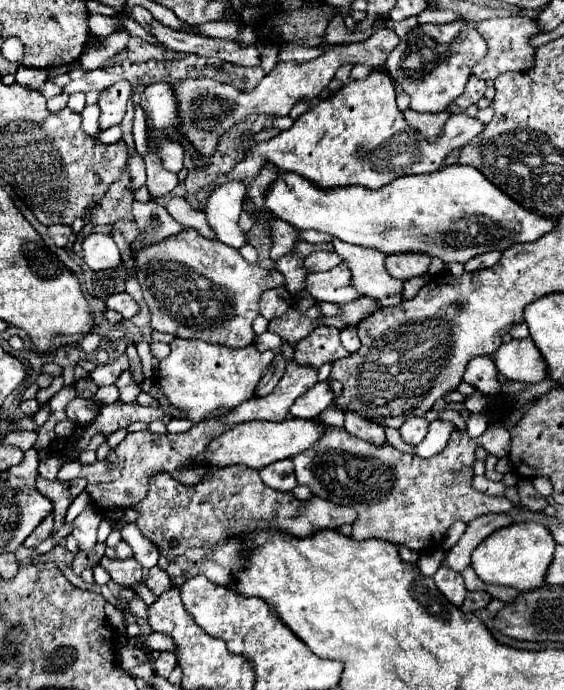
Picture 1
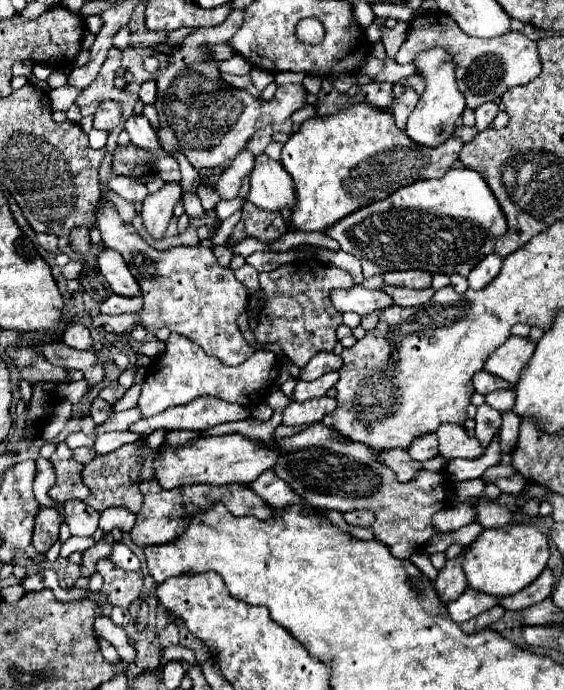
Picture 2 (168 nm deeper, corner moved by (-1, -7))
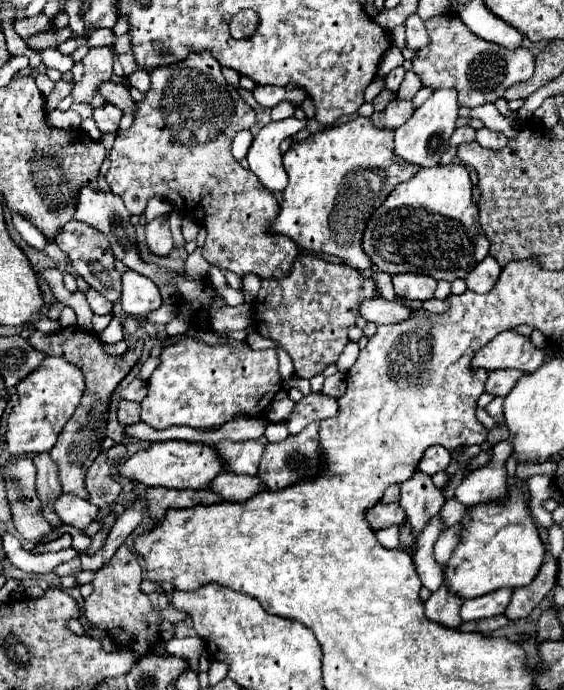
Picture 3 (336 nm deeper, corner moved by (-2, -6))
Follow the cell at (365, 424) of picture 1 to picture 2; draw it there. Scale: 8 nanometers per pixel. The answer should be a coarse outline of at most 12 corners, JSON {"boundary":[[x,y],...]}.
{"boundary":[[403,449],[385,451],[381,461],[401,483],[415,479],[419,461]]}

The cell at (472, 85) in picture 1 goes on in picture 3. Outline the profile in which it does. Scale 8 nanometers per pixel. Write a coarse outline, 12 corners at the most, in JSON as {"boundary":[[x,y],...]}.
{"boundary":[[486,126],[476,130],[476,142],[488,148],[504,148],[508,138]]}

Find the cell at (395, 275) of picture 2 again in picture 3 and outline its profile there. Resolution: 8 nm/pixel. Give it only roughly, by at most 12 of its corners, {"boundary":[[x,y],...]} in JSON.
{"boundary":[[396,274],[396,296],[426,300],[436,280],[424,274]]}

